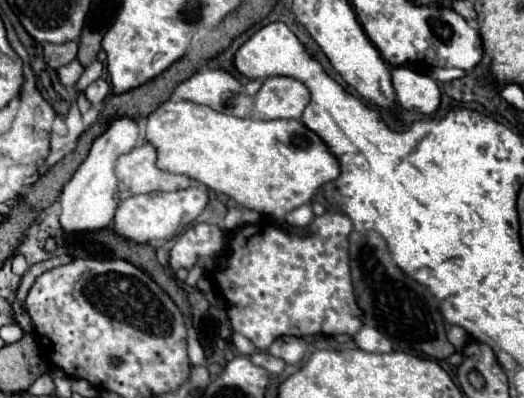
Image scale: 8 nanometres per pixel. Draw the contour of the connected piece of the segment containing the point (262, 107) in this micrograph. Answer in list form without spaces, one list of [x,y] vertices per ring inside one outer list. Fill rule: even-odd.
[[[268,77],[254,97],[258,119],[300,119],[310,103],[310,91],[294,77]]]

